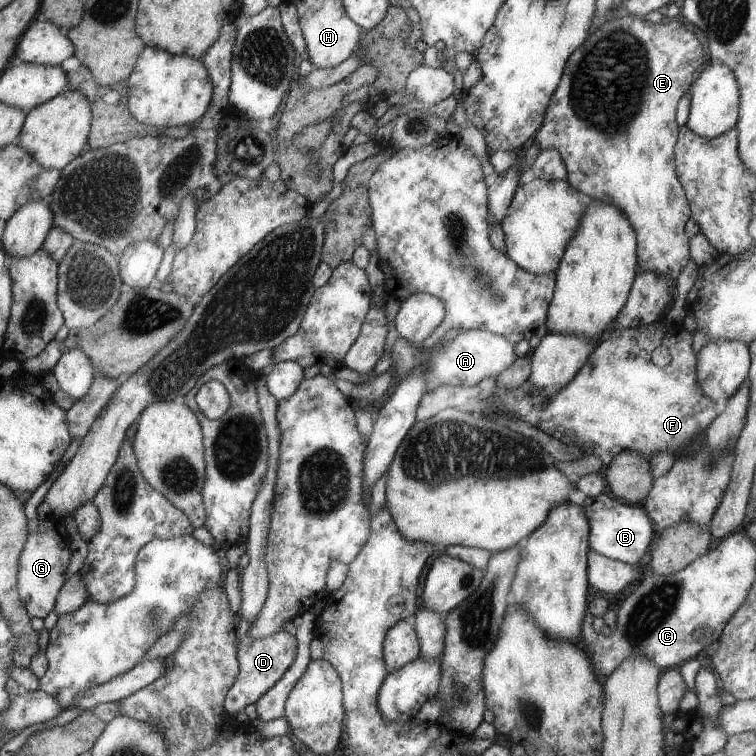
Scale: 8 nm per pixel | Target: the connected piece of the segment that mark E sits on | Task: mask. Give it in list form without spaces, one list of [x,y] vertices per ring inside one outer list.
[[[638,15],[620,16],[613,21],[608,21],[603,25],[598,26],[592,31],[591,36],[586,40],[580,48],[576,49],[568,60],[565,66],[564,76],[561,77],[561,82],[557,86],[556,92],[553,93],[552,102],[545,114],[545,120],[542,121],[541,128],[538,129],[537,137],[534,138],[534,144],[541,151],[548,149],[557,150],[568,168],[569,184],[577,189],[582,196],[588,200],[600,201],[603,203],[613,204],[624,212],[626,218],[631,222],[633,229],[637,235],[637,257],[640,272],[654,271],[663,279],[676,281],[682,268],[690,262],[690,252],[688,252],[688,235],[685,232],[685,225],[690,220],[690,206],[688,199],[684,194],[684,187],[681,182],[678,182],[678,174],[674,168],[674,146],[677,146],[678,140],[678,124],[676,124],[676,106],[678,101],[684,94],[689,92],[689,88],[695,81],[694,76],[700,74],[705,68],[706,52],[700,44],[700,40],[696,38],[696,34],[692,30],[686,28],[684,20],[670,20],[666,24],[650,23],[643,17]]]

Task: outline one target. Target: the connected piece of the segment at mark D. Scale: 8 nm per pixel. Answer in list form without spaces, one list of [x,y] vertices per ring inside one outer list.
[[[285,630],[271,634],[265,639],[255,639],[247,634],[241,637],[237,646],[240,670],[236,681],[225,698],[226,715],[244,711],[248,704],[254,704],[265,692],[268,692],[280,677],[291,667],[297,651],[297,638]]]

